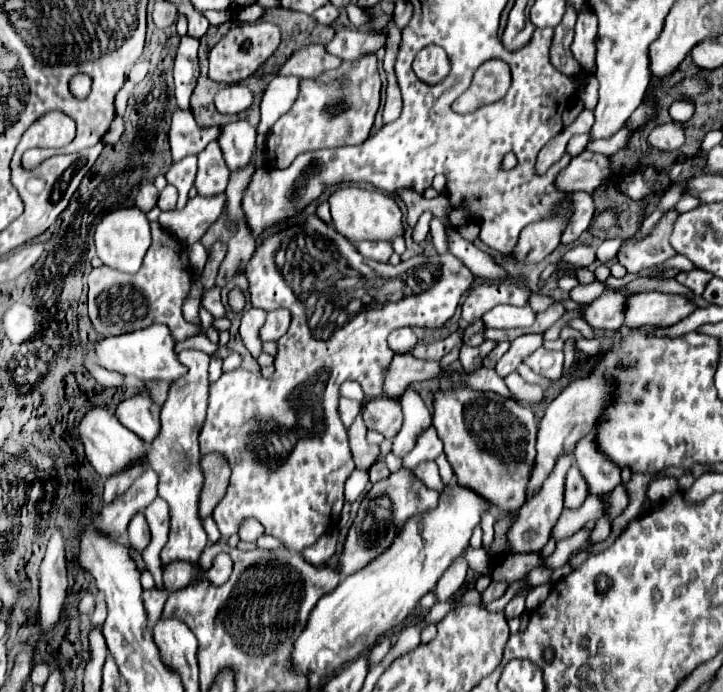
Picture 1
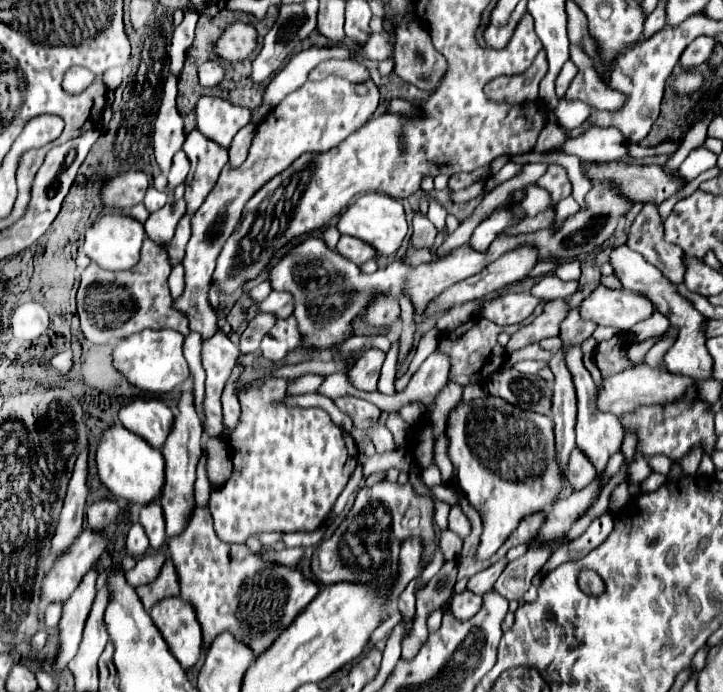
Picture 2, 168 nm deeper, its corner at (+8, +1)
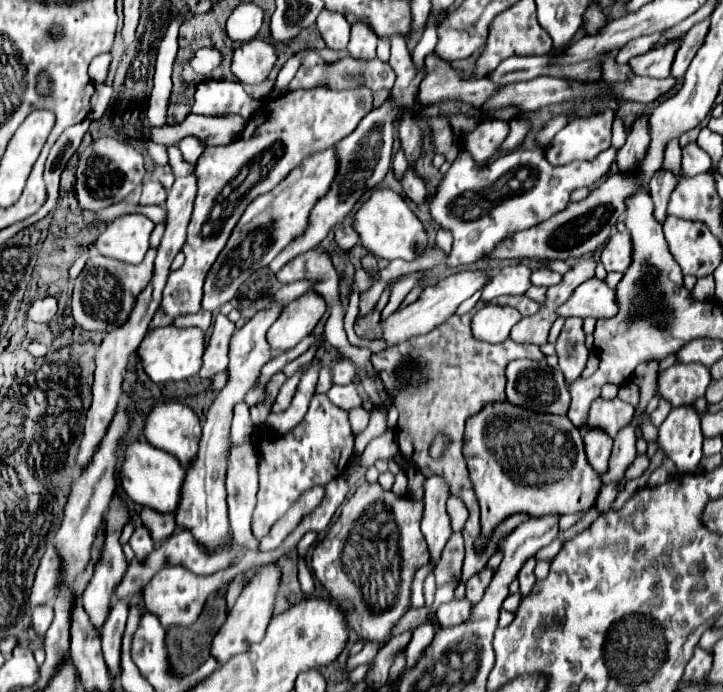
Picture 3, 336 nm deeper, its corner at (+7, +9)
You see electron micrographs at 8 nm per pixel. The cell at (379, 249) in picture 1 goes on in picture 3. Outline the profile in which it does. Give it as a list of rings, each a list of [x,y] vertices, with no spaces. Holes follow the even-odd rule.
[[[335,229],[335,241],[341,249],[351,251],[359,243],[359,235],[353,229]]]

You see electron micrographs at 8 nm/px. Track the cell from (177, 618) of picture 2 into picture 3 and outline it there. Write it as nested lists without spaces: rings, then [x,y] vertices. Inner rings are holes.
[[[247,553],[237,565],[231,565],[223,571],[217,571],[215,575],[195,575],[183,567],[169,567],[167,565],[145,587],[145,593],[143,593],[145,607],[147,607],[147,611],[151,611],[153,615],[159,617],[159,621],[165,629],[169,629],[169,627],[191,627],[197,621],[197,617],[201,615],[203,605],[209,599],[209,595],[213,595],[221,587],[229,585],[237,573],[245,573],[249,567],[251,567],[251,553]]]

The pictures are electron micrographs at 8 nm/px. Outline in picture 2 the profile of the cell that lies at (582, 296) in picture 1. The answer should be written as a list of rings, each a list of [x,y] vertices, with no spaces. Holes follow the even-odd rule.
[[[544,275],[540,281],[536,281],[530,287],[530,293],[542,301],[548,299],[566,299],[568,295],[572,295],[576,291],[578,283],[576,281],[562,281],[556,275]]]

